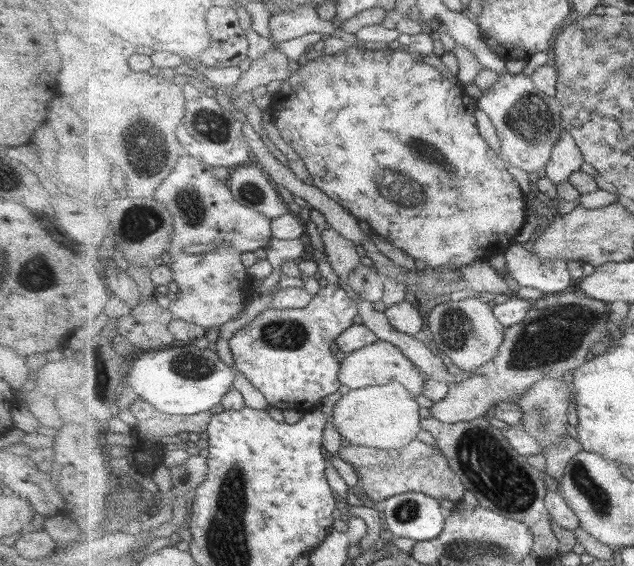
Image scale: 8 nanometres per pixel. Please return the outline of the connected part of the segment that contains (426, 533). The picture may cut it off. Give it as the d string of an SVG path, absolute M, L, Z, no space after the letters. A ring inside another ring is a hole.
M407 492L391 496L384 501L380 508L385 516L387 528L396 537L411 538L416 542L431 541L438 538L446 528L447 513L444 511L441 501L424 494L424 492L421 494Z

